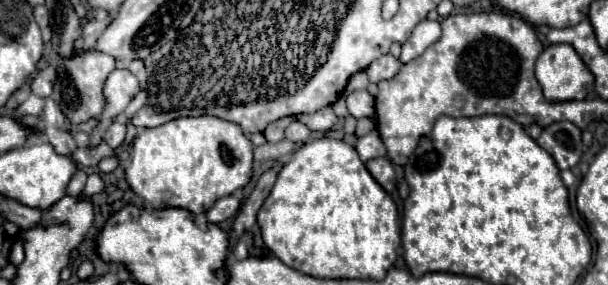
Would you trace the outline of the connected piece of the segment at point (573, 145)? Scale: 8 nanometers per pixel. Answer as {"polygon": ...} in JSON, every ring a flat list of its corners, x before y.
{"polygon":[[570,121,552,123,538,137,538,145,554,157,560,169,570,169,582,157,582,131]]}

